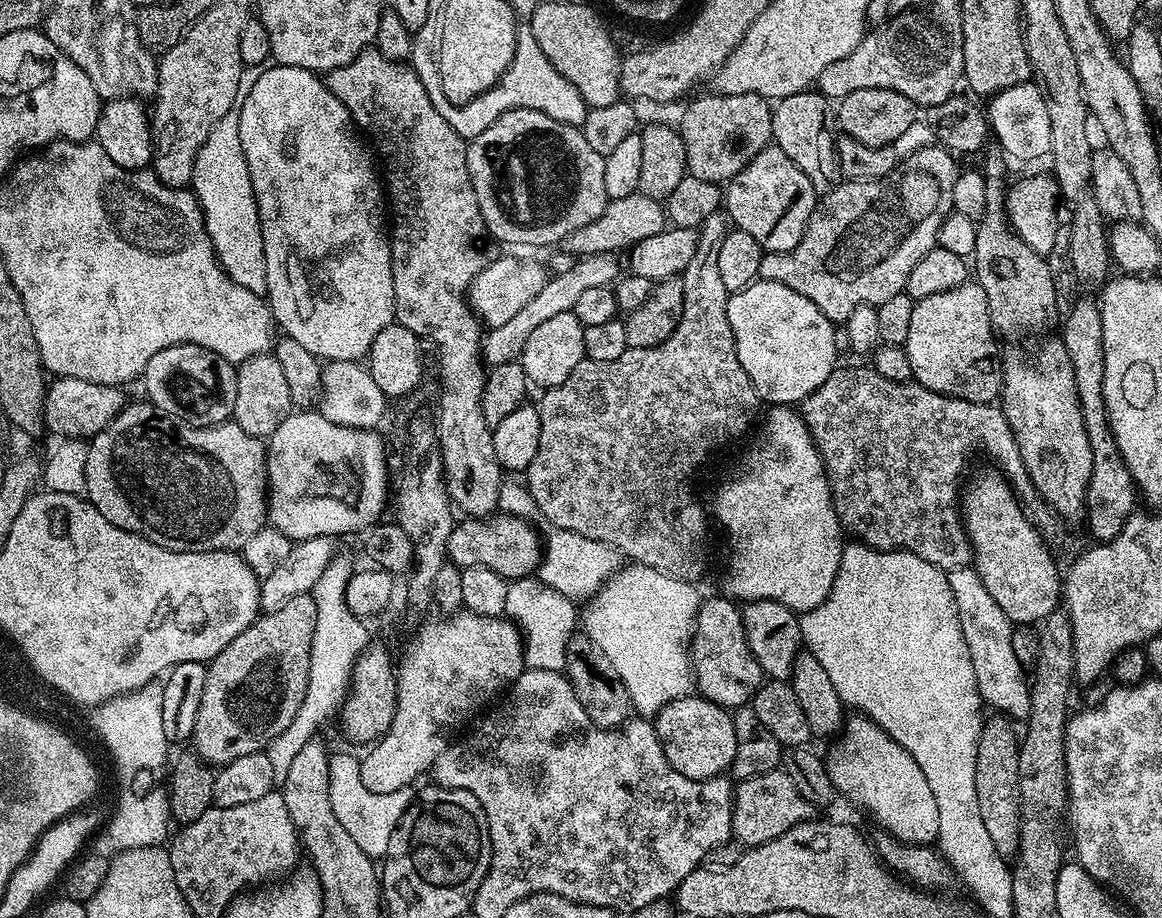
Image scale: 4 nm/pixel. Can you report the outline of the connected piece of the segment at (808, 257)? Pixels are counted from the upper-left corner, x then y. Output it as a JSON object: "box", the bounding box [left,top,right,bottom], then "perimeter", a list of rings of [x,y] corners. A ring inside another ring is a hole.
{"box":[759,147,958,322],"perimeter":[[[931,147],[920,148],[917,152],[910,153],[905,160],[903,157],[889,176],[873,180],[844,180],[837,184],[836,189],[832,192],[823,193],[822,199],[810,214],[808,225],[802,234],[802,242],[798,242],[798,246],[794,246],[794,250],[789,252],[765,252],[760,263],[759,279],[782,282],[782,286],[790,286],[790,290],[798,290],[798,294],[802,294],[802,298],[810,298],[810,302],[814,302],[814,306],[818,306],[818,310],[822,310],[822,314],[826,314],[826,318],[833,322],[844,322],[849,314],[862,304],[879,306],[890,302],[890,298],[901,295],[906,286],[906,278],[910,278],[910,270],[914,270],[914,266],[918,266],[918,262],[922,262],[922,258],[926,258],[926,254],[930,254],[930,250],[937,247],[942,222],[946,222],[946,218],[953,213],[952,191],[958,175],[957,157],[946,148]]]}

